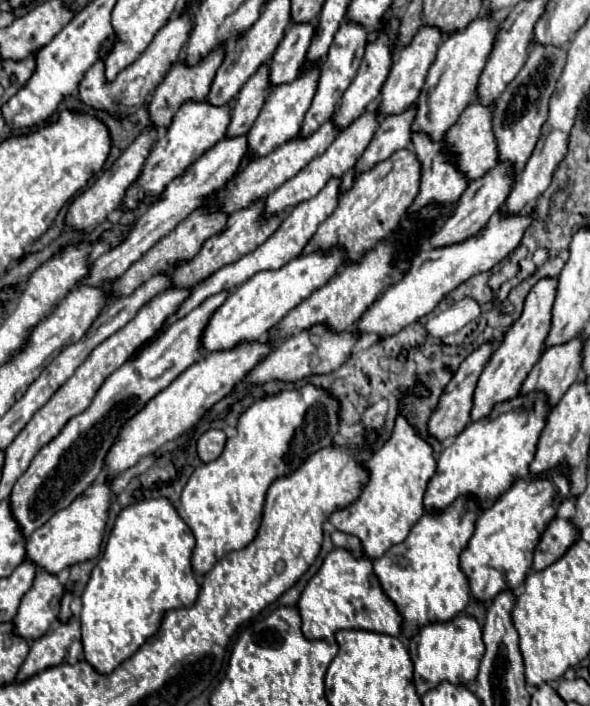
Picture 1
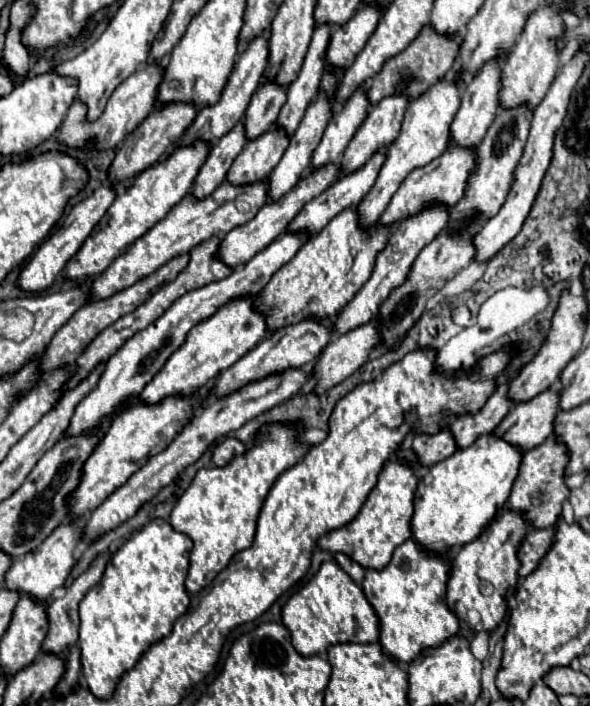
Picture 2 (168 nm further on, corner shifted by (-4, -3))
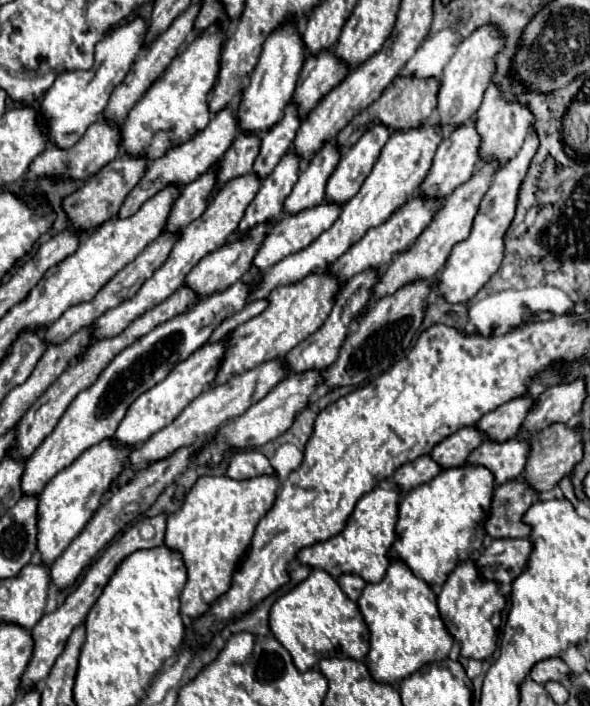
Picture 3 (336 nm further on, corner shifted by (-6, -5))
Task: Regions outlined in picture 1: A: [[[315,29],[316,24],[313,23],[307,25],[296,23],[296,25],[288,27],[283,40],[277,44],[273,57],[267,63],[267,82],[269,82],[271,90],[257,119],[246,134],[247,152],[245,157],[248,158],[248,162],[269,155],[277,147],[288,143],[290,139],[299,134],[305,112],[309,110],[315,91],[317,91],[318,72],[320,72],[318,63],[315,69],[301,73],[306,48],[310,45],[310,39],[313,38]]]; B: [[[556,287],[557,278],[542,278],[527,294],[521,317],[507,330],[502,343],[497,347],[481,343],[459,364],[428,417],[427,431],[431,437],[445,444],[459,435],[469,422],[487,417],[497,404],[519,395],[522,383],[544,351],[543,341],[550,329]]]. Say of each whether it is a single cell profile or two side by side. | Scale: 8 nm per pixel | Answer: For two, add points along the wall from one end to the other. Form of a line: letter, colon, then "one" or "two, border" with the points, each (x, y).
A: two, border (301, 73), (290, 82), (274, 86), (271, 89)
B: two, border (495, 347), (474, 385), (469, 415), (470, 421)

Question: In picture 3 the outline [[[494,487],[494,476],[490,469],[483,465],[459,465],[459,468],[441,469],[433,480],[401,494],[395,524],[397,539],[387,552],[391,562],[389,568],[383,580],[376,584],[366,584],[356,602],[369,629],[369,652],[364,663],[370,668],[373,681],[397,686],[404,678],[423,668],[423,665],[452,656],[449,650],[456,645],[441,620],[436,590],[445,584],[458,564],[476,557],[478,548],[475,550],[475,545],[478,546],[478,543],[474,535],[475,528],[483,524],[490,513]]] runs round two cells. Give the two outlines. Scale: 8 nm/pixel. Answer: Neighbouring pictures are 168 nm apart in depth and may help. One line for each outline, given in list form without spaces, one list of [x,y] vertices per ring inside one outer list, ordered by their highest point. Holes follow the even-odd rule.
[[[459,465],[441,469],[433,480],[401,494],[395,539],[387,552],[389,561],[404,561],[417,578],[438,590],[452,570],[464,561],[474,559],[478,546],[474,532],[490,513],[494,497],[494,476],[483,465]]]
[[[392,561],[383,580],[366,584],[356,603],[369,629],[369,652],[364,663],[373,681],[397,686],[423,665],[452,656],[449,650],[456,645],[441,620],[436,590],[417,578],[404,561]]]

